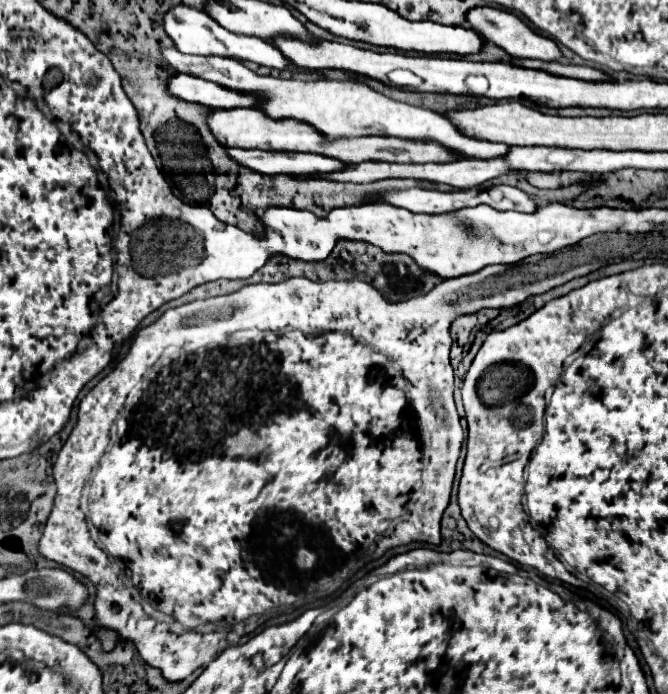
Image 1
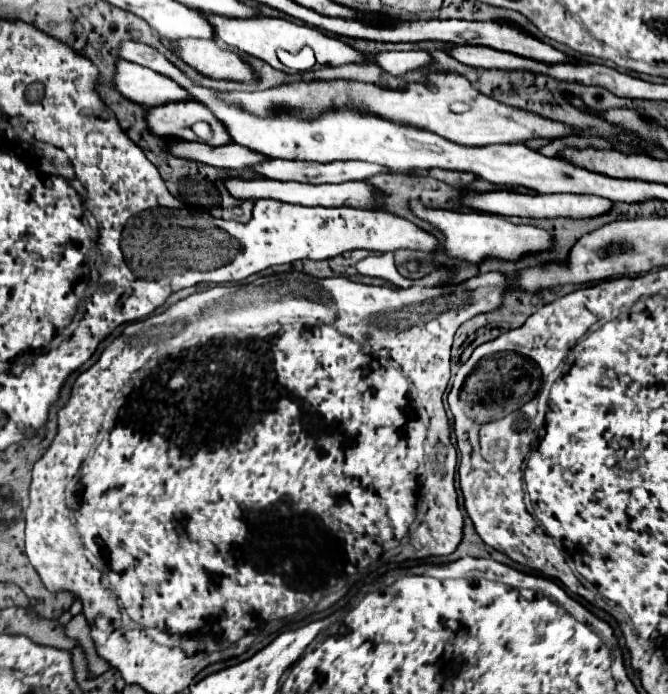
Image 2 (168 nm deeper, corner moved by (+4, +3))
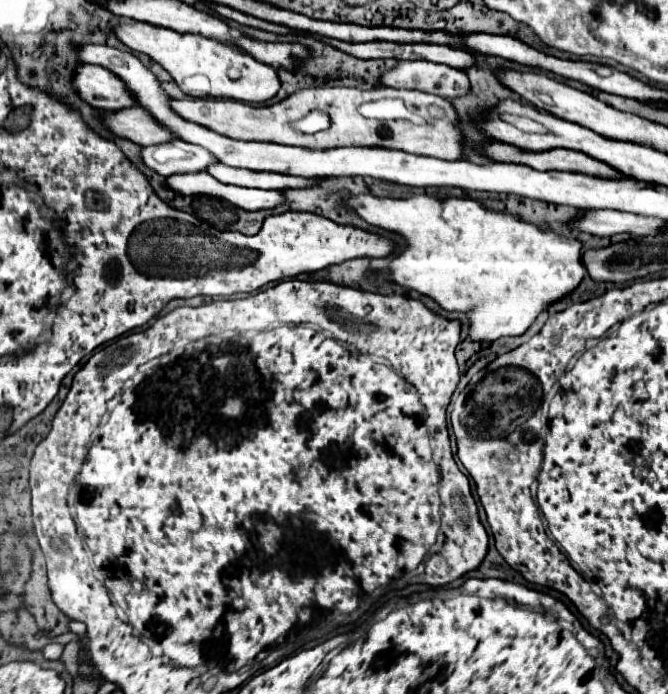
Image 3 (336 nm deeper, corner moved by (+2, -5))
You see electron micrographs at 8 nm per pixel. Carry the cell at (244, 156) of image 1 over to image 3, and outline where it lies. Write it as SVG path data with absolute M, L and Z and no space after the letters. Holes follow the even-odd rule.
M180 139L160 143L160 145L142 147L140 161L162 177L168 177L174 173L206 171L208 165L216 163L214 157L206 149L202 149L198 145L184 143Z

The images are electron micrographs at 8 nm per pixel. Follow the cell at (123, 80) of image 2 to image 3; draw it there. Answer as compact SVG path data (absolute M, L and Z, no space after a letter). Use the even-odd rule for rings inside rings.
M80 65L74 71L72 87L82 101L98 111L118 111L136 105L126 85L114 73L98 65Z

